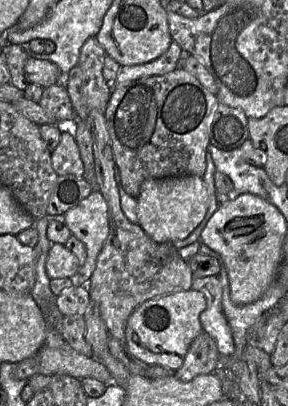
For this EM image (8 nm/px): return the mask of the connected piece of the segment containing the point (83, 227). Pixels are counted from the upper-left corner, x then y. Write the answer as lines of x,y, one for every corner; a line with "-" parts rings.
93,190
77,206
68,210
64,214
64,219
64,224
72,235
80,239
86,246
86,261
73,276
74,286
86,285
109,235
107,203
99,191

